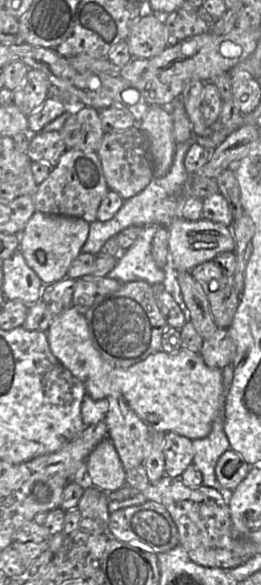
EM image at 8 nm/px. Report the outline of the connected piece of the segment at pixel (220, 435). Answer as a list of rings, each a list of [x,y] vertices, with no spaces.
[[[223,411],[216,416],[212,429],[205,438],[192,440],[195,450],[193,465],[202,473],[203,485],[221,490],[215,467],[220,456],[230,448],[230,443],[223,428]]]

